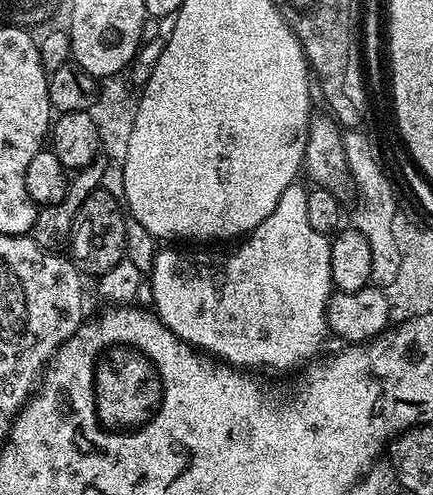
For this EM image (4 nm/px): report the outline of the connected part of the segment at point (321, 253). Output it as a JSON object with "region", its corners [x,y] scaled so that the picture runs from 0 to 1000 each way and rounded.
{"region":[[[688,366],[670,370],[665,382],[647,390],[647,406],[637,406],[637,422],[628,422],[628,430],[619,430],[619,438],[610,438],[610,446],[600,446],[600,455],[591,455],[591,463],[575,469],[552,489],[561,491],[543,507],[418,507],[411,501],[418,497],[411,495],[383,495],[360,507],[342,554],[342,580],[346,572],[346,596],[356,602],[351,626],[388,667],[406,673],[406,681],[416,681],[441,701],[455,701],[460,709],[552,745],[626,741],[633,749],[670,749],[677,741],[693,739],[695,743],[714,735],[732,719],[725,715],[741,705],[744,691],[751,689],[753,677],[758,679],[753,626],[774,576],[767,568],[767,535],[762,533],[762,483],[730,471],[730,463],[721,463],[721,453],[711,446],[711,384],[693,372],[695,368]]]}

